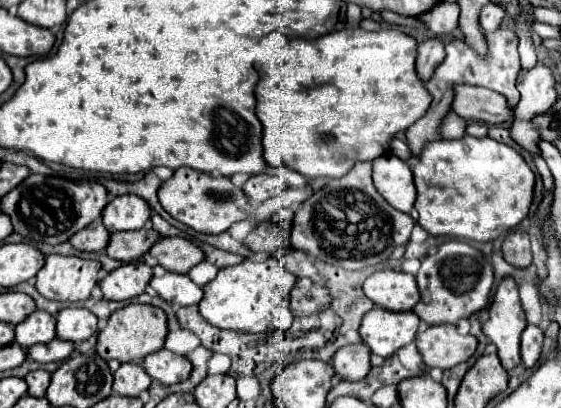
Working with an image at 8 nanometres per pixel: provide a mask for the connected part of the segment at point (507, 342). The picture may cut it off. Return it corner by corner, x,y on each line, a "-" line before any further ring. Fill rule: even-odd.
503,279
487,309
483,333
497,347
497,355
507,371
521,365
519,339
525,325
527,319
521,309
517,285
513,279

